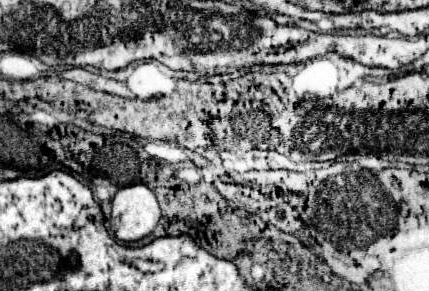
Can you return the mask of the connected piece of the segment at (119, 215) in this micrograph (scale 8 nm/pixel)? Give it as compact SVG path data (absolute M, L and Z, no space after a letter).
M130 184L116 192L112 200L110 228L122 242L148 236L160 220L160 206L146 184Z

